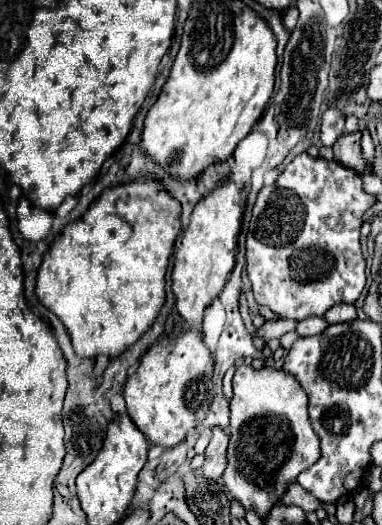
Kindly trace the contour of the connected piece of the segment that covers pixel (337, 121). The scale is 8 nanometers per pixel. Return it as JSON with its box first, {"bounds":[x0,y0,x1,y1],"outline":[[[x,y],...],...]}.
{"bounds":[321,108,345,146],"outline":[[[327,108],[321,116],[321,142],[325,146],[333,146],[337,142],[337,136],[341,136],[345,132],[345,114],[335,110],[335,108]]]}

